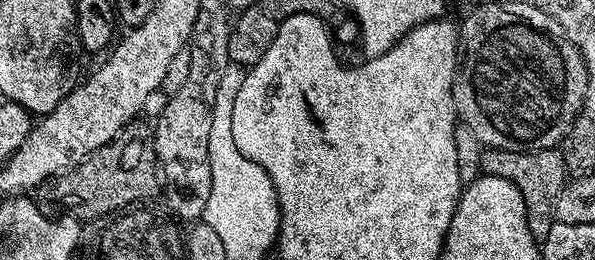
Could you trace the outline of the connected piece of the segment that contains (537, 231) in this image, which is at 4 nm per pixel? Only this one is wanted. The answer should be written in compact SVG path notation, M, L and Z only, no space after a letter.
M491 146L483 149L481 173L507 178L520 188L520 196L524 196L524 208L528 216L528 228L538 243L544 241L556 221L556 207L568 178L561 149L509 150Z

